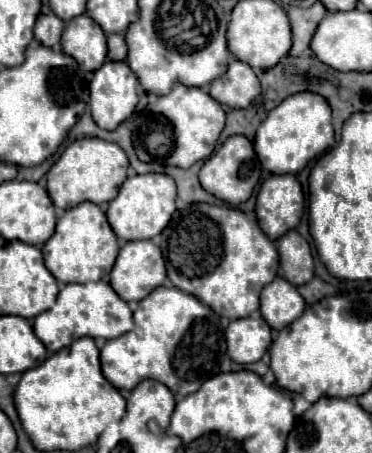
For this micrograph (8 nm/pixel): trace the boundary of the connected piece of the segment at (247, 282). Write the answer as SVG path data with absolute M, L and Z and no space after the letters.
M190 204L184 210L178 210L172 218L172 222L162 232L160 242L168 278L172 284L204 304L208 304L216 314L226 316L230 320L234 318L246 318L260 306L260 290L262 286L270 284L276 278L278 270L278 252L270 238L266 238L258 226L258 222L248 220L246 214L238 208L230 206L212 206L212 204Z

